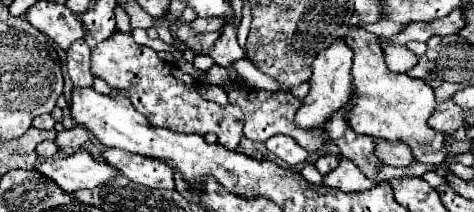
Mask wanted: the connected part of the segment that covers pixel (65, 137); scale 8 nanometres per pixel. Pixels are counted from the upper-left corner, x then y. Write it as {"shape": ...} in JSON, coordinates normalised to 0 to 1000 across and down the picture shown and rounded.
{"shape":[[[169,585],[148,613],[135,613],[118,642],[118,670],[127,698],[152,698],[152,708],[165,708],[181,660],[186,660],[186,613]]]}

